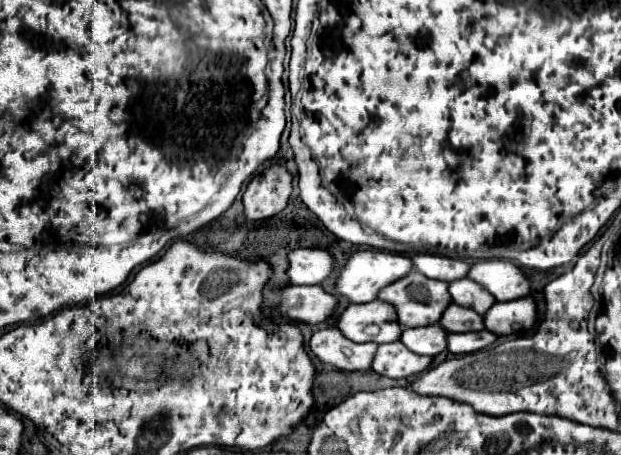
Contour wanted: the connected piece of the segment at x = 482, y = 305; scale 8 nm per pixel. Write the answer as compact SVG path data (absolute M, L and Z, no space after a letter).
M467 279L451 281L449 295L451 295L453 303L457 303L461 307L469 307L469 309L477 311L479 315L483 315L495 303L493 297L489 297L485 293L485 289L481 289L481 285L477 285L475 281L467 281Z

